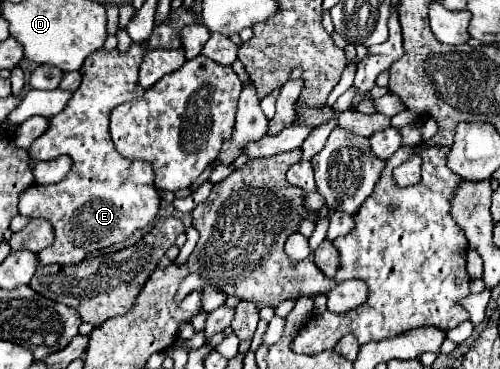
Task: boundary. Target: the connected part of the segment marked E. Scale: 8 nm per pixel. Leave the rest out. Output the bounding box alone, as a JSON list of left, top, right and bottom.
[18,43,160,265]

